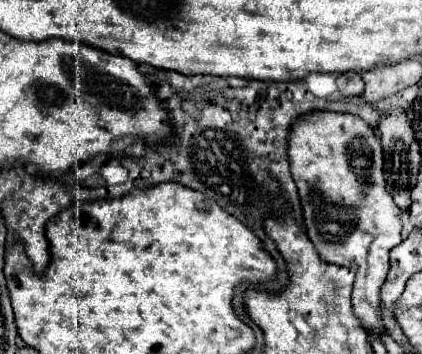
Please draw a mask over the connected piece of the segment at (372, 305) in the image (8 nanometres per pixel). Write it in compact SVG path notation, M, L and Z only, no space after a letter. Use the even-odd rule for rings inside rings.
M314 111L306 113L306 117L298 117L290 127L288 135L288 161L294 183L298 187L300 205L304 211L304 223L308 227L308 237L312 239L320 257L328 263L348 265L356 261L356 281L352 291L352 307L356 317L362 321L366 331L374 329L378 335L382 327L380 313L380 289L386 281L386 273L390 269L388 253L402 241L402 219L400 209L386 191L384 181L384 157L378 139L378 129L370 129L362 117L352 113L336 113L336 111Z

